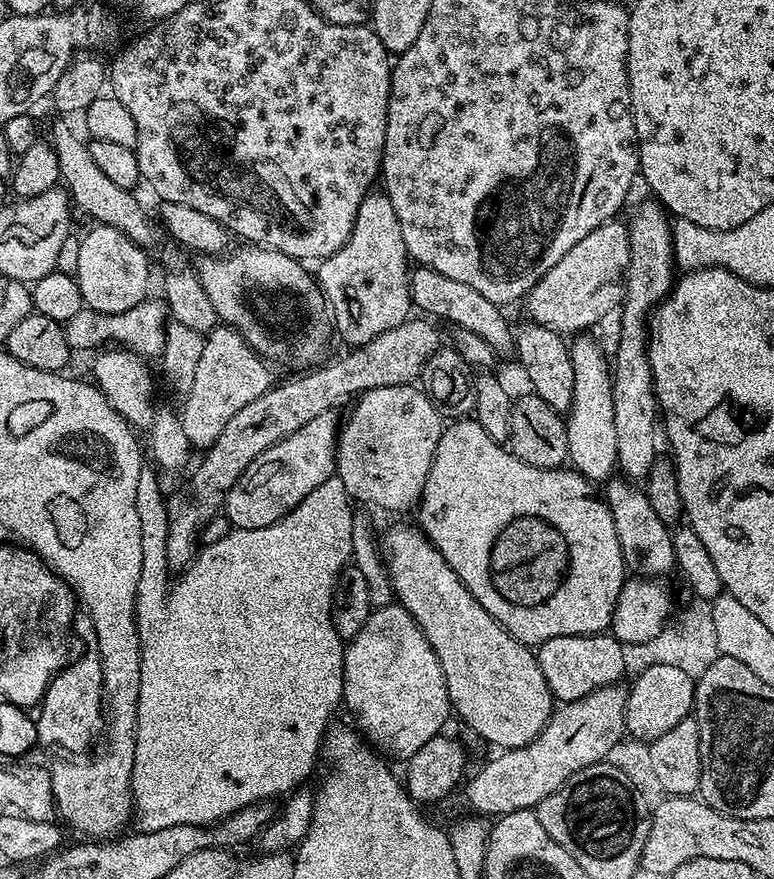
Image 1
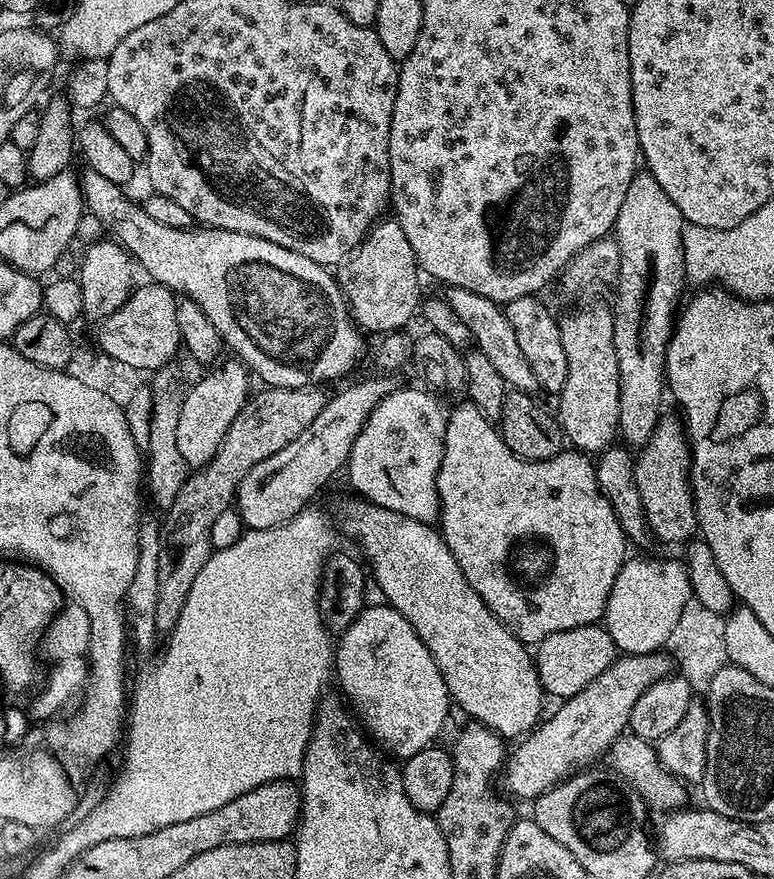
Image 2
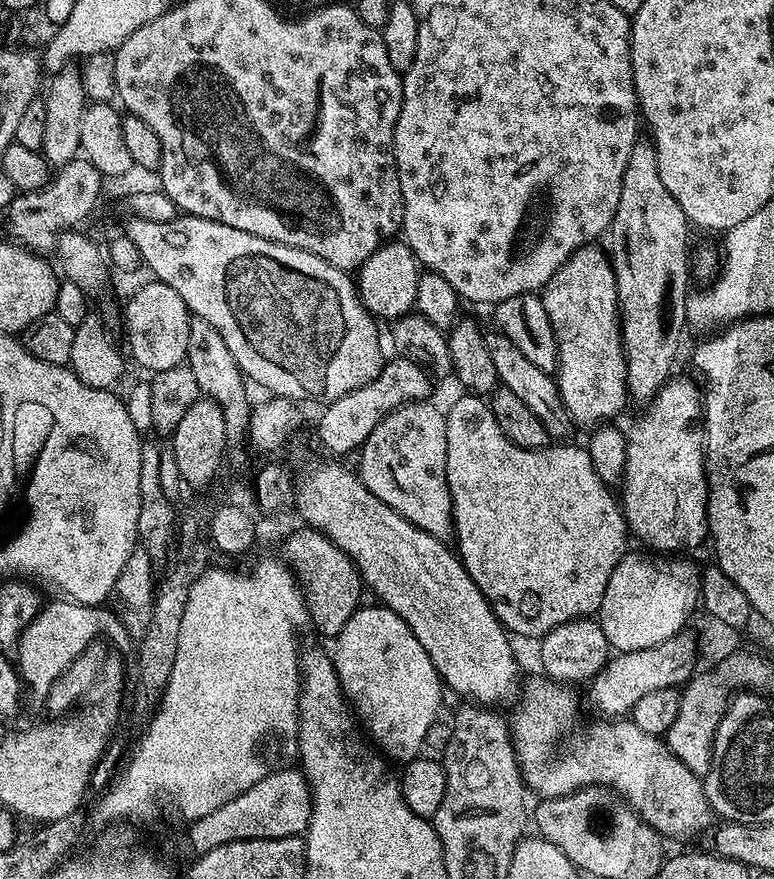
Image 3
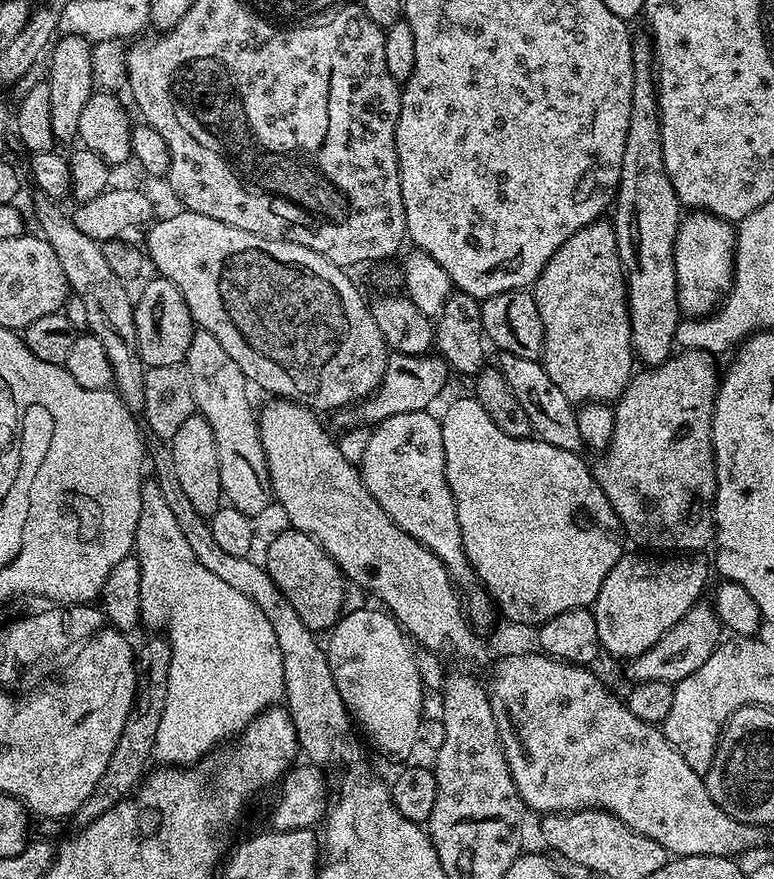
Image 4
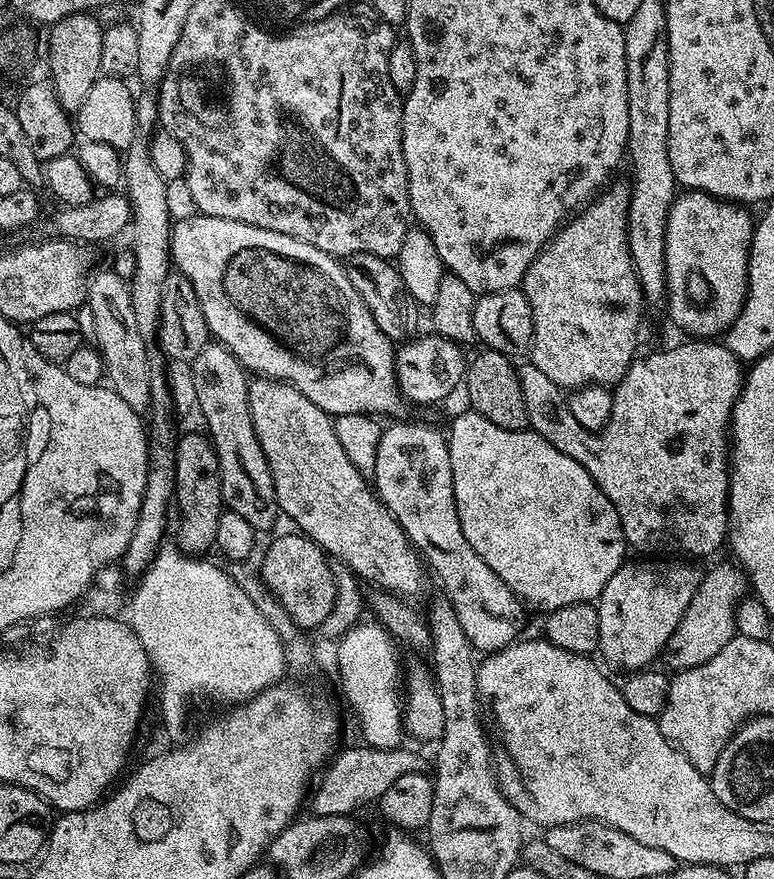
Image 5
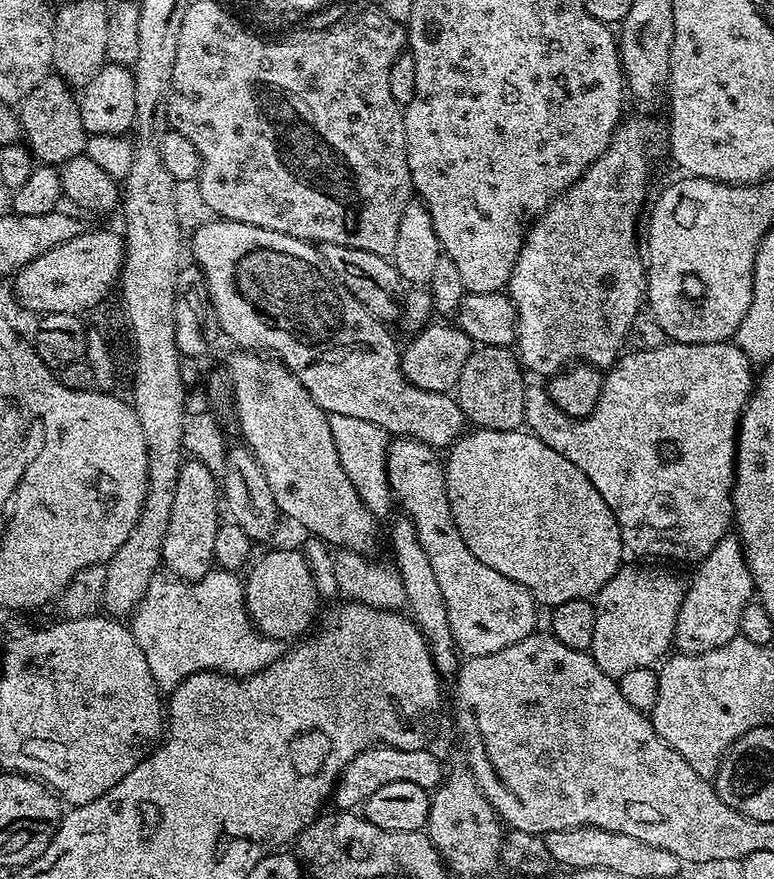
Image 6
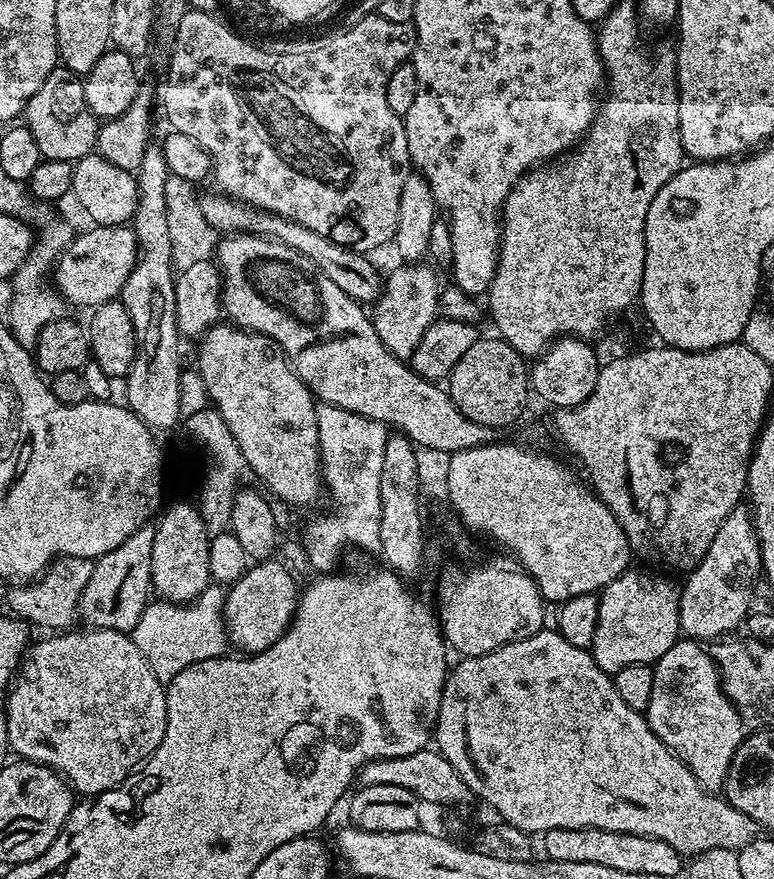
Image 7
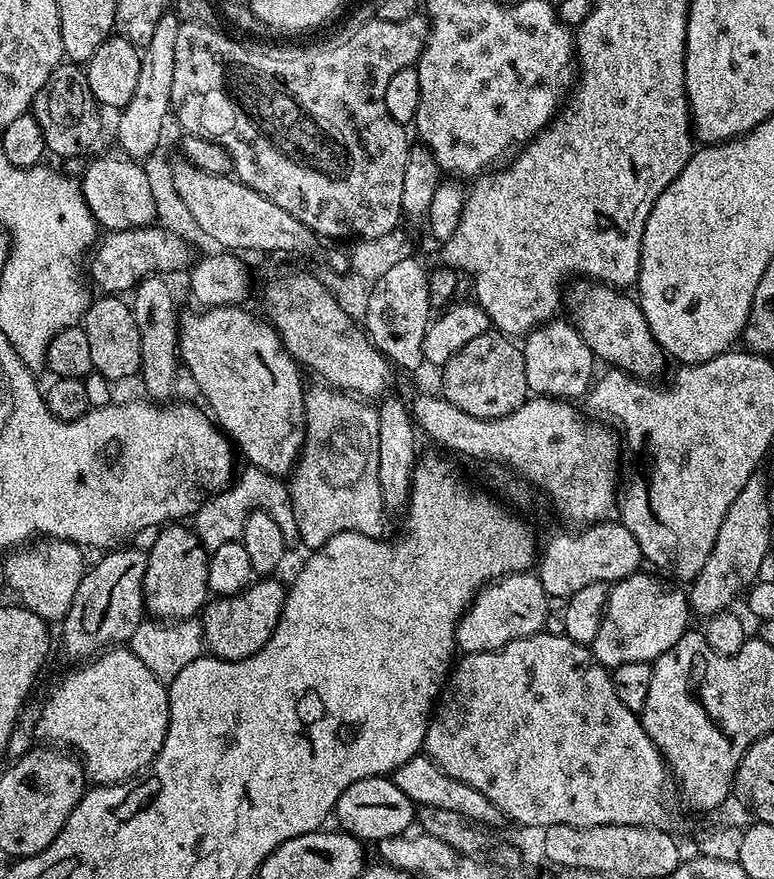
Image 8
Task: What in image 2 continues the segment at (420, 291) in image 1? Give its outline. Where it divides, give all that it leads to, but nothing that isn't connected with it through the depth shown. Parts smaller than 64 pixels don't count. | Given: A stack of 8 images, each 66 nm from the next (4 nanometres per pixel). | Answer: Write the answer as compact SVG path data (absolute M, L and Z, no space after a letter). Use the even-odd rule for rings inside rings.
M448 288L446 299L450 310L466 322L466 330L470 330L475 347L502 374L504 383L516 390L532 390L537 387L534 370L530 370L530 362L526 362L526 354L518 347L518 337L514 335L514 326L510 326L510 318L506 318L503 307L490 298L482 298L482 294L474 294L474 290Z

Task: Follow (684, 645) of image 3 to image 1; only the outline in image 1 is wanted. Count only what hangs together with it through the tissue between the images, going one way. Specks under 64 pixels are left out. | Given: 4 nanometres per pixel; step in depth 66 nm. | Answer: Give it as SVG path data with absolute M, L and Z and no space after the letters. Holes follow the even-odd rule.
M619 683L608 684L605 688L594 690L586 694L586 698L578 698L561 703L553 711L551 718L546 722L546 726L530 742L521 748L509 748L496 754L489 764L484 764L467 781L463 789L464 796L468 799L468 804L473 813L479 814L484 818L499 818L517 812L523 808L535 809L537 804L542 802L542 798L550 798L554 790L558 790L578 770L586 770L586 766L607 761L610 750L616 743L625 739L624 730L624 711L626 710L626 698L628 697L628 688Z

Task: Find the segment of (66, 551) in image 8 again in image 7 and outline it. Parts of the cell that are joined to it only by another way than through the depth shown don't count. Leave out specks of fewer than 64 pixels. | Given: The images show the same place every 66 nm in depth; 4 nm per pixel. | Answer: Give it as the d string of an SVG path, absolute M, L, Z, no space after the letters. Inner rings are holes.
M59 557L43 576L23 586L9 587L12 588L8 592L8 604L13 608L11 611L29 625L48 628L44 630L71 629L75 625L72 623L77 623L82 590L86 590L86 584L90 582L92 566L93 561L86 558Z

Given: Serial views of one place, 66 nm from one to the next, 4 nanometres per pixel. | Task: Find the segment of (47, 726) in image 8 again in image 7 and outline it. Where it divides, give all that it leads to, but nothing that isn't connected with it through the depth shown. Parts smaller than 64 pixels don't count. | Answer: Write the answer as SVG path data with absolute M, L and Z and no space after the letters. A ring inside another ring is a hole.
M85 627L84 632L64 630L59 634L48 634L45 640L40 640L29 647L10 687L6 697L6 711L8 713L8 747L21 760L32 760L36 764L44 764L47 768L55 768L81 797L91 798L100 796L106 790L117 788L127 776L133 775L152 755L162 742L166 734L166 688L156 677L154 670L150 670L150 662L138 650L131 635L127 632L110 630L109 628Z

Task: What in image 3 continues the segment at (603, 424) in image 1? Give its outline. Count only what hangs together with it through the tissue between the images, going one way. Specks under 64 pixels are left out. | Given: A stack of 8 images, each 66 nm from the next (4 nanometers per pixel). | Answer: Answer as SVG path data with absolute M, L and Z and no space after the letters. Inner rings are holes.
M596 247L577 248L542 289L546 314L550 314L556 339L556 390L573 425L599 426L611 421L616 418L612 416L618 415L623 410L624 403L629 403L630 400L626 382L628 367L624 357L624 344L620 341L620 307L616 275L609 253Z

